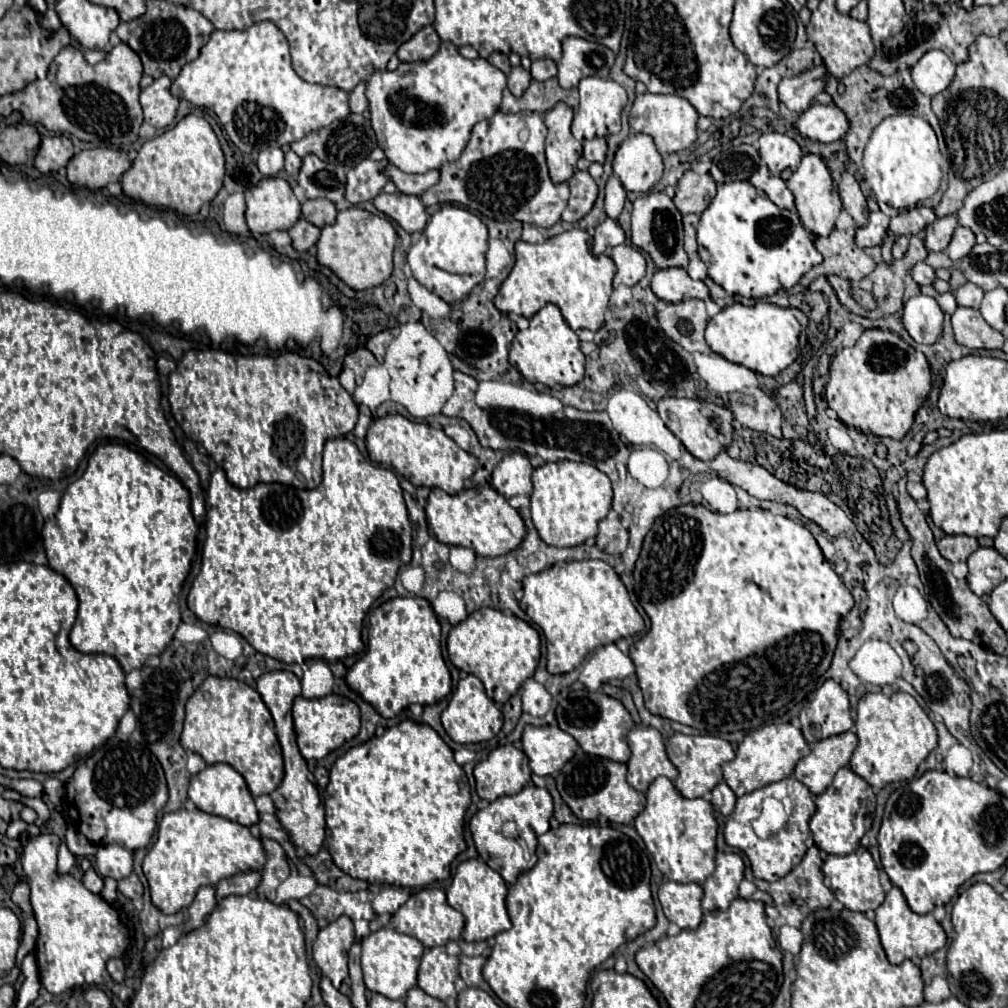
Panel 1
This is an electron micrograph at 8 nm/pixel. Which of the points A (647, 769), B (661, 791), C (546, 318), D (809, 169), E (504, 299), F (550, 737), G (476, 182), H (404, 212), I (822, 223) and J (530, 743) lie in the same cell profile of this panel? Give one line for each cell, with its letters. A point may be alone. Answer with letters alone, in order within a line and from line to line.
A
B
C
D I
E
F J
G
H

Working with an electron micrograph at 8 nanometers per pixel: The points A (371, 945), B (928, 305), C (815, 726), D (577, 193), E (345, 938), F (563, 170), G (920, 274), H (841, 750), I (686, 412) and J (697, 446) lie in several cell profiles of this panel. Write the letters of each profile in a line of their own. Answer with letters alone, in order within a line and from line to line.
A
B
C
D
E
F
G
H
I J

